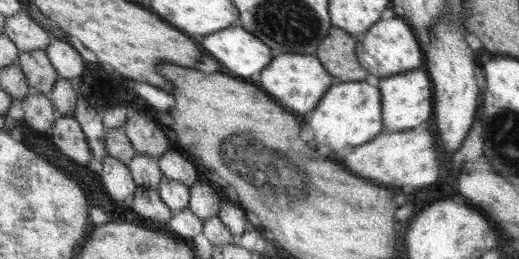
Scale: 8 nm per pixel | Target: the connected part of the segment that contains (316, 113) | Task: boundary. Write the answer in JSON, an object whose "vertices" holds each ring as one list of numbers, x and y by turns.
{"vertices":[[369,80,364,82,340,82,332,84,320,103,304,119,307,121,309,134,314,135,316,143,328,145,331,151,344,147,358,147,368,144,384,131,382,118,382,97,378,83]]}

